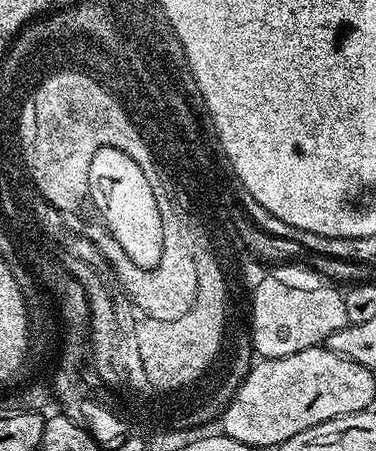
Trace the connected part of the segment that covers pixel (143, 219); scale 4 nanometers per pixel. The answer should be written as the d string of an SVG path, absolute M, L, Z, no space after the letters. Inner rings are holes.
M103 146L90 164L88 181L90 202L104 213L103 226L122 244L126 256L147 270L154 270L162 259L162 219L158 214L153 189L138 163L130 160L126 152Z

